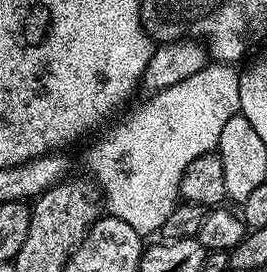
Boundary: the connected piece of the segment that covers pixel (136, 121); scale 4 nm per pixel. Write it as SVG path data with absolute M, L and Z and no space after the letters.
M208 64L197 76L152 93L144 106L139 106L120 126L115 126L91 151L87 158L95 169L94 181L101 191L106 213L117 220L125 220L133 229L146 234L162 231L167 214L180 203L177 195L183 169L189 168L197 156L214 151L221 140L221 128L232 112L239 109L240 71L231 64Z

